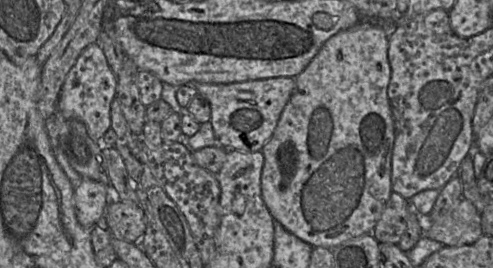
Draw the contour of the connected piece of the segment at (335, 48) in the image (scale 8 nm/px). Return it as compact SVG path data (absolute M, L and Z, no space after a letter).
M362 20L355 26L347 30L340 31L323 44L317 55L311 60L308 66L297 77L295 77L294 91L288 103L286 104L285 108L283 109L283 112L279 118L277 126L273 132L273 135L265 143L265 145L261 150L262 154L264 155L264 164L261 173L261 194L269 212L271 213L274 220L281 223L286 230L288 230L290 233L294 234L301 240L309 243L313 247L325 247L328 249L333 249L336 246L344 243L345 241L351 240L356 237L360 237L364 234L371 233L374 227L376 226L377 222L379 221L382 212L385 208L385 205L389 200L391 193L393 192L391 185L391 158L395 140L395 125L390 101L387 95L387 89L391 79L391 67L388 60L389 32L396 26L396 24L394 24L392 21L383 21L383 22L385 22L385 24L380 24L377 21Z

